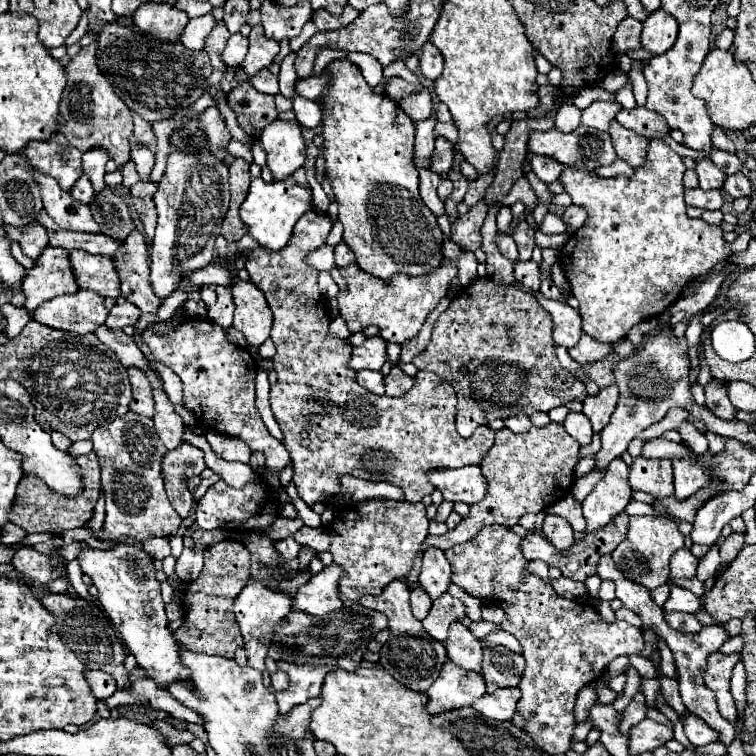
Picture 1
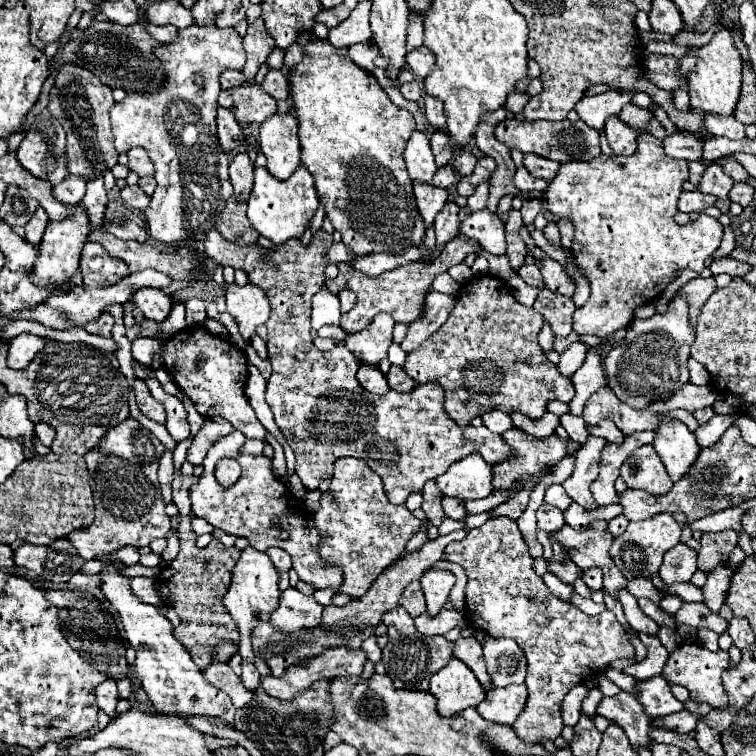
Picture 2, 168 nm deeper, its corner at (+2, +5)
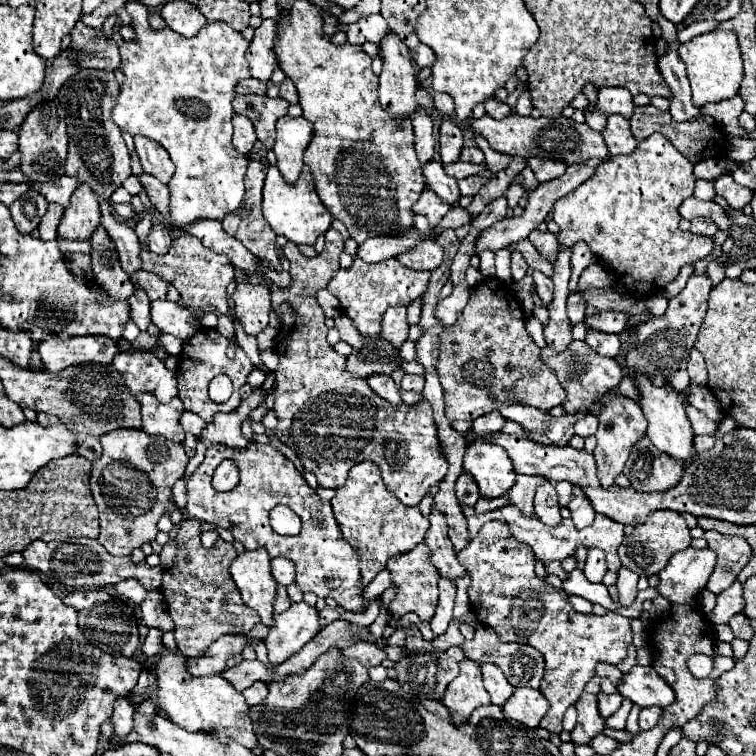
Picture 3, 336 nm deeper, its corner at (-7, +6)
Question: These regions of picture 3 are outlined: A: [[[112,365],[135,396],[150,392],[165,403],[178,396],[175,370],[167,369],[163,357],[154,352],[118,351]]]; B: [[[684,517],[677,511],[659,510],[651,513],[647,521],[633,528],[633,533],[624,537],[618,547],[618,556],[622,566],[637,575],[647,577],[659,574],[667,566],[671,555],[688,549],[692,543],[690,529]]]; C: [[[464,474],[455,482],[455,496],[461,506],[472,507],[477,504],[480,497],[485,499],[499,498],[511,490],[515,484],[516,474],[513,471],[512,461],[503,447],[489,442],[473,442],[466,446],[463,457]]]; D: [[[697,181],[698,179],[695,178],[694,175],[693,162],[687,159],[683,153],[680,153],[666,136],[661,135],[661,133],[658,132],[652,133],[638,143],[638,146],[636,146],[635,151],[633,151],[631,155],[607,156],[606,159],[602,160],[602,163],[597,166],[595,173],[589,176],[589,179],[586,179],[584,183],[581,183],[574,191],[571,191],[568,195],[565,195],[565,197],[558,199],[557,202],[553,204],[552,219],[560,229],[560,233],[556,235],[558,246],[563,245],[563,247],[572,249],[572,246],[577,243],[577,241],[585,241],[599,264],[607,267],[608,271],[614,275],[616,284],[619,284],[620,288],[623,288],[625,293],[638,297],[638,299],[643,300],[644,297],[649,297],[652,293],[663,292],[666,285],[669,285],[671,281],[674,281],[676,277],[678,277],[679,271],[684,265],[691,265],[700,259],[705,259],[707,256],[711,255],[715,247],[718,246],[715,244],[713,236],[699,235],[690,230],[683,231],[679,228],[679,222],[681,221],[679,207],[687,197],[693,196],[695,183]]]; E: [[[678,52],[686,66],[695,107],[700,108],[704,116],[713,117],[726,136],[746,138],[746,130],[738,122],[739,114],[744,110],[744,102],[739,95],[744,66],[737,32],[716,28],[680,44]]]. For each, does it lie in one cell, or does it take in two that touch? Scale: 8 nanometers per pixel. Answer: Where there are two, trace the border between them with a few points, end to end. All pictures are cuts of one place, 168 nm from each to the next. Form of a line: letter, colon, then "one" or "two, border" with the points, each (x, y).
A: one
B: one
C: two, border (464, 474), (467, 473), (473, 479), (480, 496)
D: one
E: two, border (738, 94), (734, 97), (724, 98), (719, 102), (708, 103), (700, 108)

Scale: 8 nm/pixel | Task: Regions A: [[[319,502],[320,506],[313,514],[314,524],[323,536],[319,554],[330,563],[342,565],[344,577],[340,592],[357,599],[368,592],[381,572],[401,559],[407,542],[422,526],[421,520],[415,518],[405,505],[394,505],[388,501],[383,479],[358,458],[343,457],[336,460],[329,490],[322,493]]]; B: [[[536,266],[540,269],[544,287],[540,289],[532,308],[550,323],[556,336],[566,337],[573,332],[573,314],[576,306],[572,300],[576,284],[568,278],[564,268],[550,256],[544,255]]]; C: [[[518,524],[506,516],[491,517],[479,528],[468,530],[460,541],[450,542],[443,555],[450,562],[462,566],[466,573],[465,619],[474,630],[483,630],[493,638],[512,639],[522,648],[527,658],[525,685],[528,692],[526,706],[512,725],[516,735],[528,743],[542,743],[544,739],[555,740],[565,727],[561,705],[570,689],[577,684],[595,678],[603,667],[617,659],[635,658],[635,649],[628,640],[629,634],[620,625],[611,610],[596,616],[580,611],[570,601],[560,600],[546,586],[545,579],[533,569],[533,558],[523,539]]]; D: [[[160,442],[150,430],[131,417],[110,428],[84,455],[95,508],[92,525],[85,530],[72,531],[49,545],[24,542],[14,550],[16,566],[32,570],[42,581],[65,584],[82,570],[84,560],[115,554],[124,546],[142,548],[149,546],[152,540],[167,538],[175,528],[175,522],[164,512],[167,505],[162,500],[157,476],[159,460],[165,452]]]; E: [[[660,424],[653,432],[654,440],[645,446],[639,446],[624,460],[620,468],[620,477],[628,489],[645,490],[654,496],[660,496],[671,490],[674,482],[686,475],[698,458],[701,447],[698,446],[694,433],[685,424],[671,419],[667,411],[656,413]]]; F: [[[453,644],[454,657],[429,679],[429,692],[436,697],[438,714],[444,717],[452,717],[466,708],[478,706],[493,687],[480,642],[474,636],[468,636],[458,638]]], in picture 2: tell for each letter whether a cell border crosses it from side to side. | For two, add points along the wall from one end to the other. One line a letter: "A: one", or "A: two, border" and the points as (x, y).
A: one
B: two, border (544, 287), (558, 294), (571, 298)
C: one
D: two, border (64, 537), (74, 548), (83, 560)
E: two, border (651, 443), (665, 471), (673, 482)
F: two, border (454, 657), (465, 663), (486, 693)

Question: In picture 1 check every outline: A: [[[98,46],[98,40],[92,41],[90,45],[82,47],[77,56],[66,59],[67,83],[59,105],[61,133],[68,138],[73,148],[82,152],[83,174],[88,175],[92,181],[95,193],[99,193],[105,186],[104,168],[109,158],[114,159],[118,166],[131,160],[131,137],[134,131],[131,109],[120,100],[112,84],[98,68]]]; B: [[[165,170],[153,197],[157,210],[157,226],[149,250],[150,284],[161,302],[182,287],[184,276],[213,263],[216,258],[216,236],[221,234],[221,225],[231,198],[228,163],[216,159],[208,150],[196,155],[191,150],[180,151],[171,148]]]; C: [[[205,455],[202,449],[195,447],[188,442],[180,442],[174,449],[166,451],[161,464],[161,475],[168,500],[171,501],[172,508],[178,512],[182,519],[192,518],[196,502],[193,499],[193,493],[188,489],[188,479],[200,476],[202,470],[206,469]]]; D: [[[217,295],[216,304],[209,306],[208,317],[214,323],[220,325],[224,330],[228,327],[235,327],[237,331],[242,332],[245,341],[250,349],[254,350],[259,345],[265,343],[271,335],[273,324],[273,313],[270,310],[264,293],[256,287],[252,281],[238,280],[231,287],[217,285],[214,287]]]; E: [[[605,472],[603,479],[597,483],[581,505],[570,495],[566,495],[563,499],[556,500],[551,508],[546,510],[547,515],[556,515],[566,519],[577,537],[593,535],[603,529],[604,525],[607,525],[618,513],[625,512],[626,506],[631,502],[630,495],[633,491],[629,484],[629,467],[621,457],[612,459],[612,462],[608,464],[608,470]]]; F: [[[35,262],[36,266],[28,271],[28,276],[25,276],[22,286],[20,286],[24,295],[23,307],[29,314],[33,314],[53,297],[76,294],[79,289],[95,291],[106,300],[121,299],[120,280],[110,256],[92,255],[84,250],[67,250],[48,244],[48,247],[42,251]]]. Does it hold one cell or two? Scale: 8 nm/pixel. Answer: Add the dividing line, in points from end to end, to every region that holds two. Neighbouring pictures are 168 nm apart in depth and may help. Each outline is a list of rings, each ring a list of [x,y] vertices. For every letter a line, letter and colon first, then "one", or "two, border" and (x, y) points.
A: two, border (82, 152), (93, 147), (100, 147), (109, 157)
B: one
C: one
D: two, border (231, 287), (230, 294), (234, 304), (232, 313), (233, 325)
E: two, border (581, 505), (582, 518), (584, 520), (584, 528), (580, 532), (581, 536)
F: two, border (68, 250), (67, 256), (72, 274), (79, 288)

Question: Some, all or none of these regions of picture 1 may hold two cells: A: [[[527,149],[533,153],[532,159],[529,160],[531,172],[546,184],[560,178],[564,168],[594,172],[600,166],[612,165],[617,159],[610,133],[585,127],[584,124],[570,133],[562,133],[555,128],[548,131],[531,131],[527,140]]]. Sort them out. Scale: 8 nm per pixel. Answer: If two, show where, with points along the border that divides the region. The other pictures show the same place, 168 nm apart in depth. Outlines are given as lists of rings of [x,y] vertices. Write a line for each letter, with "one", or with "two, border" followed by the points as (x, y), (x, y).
A: two, border (533, 154), (547, 155), (557, 160), (564, 167)

